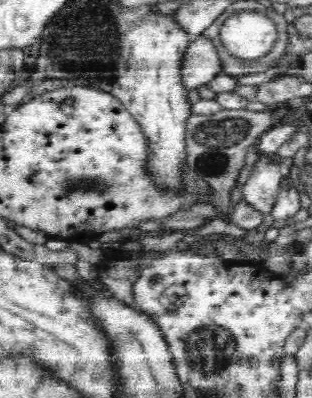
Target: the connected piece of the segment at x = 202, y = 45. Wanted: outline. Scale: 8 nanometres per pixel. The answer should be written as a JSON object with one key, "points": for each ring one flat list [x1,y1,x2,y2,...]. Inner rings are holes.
{"points":[[203,34,190,42,183,61,184,81,189,90,208,83,222,70,221,56,209,36]]}

